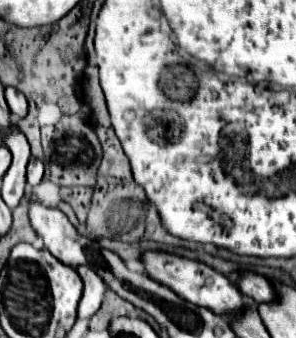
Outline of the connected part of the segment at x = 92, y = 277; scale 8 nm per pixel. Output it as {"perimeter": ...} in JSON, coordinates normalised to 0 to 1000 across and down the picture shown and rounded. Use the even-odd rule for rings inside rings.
{"perimeter":[[[257,787],[257,805],[270,811],[270,822],[284,834],[284,870],[277,870],[277,888],[264,905],[264,935],[304,941],[338,917],[338,899],[345,899],[351,864],[358,864],[358,840],[304,787]]]}

